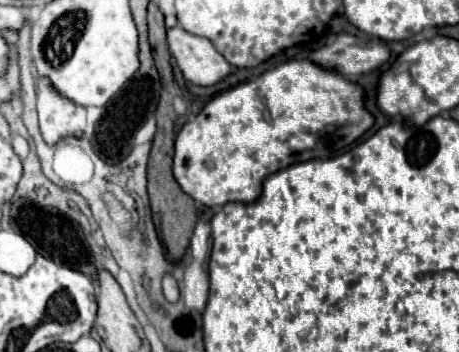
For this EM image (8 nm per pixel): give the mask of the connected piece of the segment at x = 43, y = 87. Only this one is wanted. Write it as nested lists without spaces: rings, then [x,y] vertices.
[[[38,79],[38,117],[40,131],[48,145],[56,145],[64,137],[82,137],[86,127],[86,109],[62,99],[56,91],[50,91],[46,79]]]

